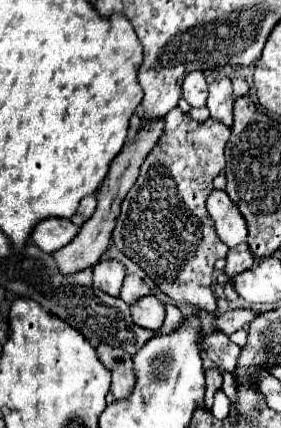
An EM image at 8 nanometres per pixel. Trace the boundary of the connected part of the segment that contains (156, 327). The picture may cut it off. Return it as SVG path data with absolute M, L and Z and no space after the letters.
M146 295L134 301L130 305L130 311L132 311L132 321L138 327L154 331L154 333L160 331L162 321L164 321L164 305L160 299L156 299L154 295Z

